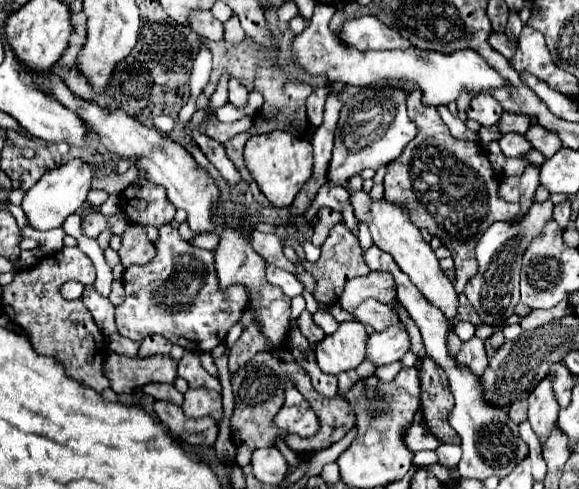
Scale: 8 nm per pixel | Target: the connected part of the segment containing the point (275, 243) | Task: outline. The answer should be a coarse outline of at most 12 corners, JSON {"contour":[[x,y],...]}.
{"contour":[[251,233],[253,249],[271,265],[293,271],[277,235]]}

